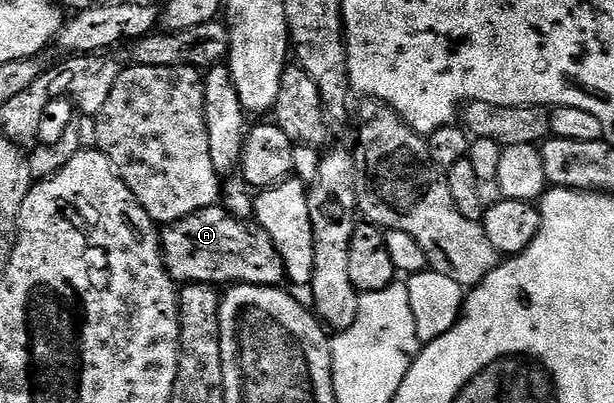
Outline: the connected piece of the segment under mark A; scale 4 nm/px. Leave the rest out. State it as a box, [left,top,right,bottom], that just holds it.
[159,205,287,287]

